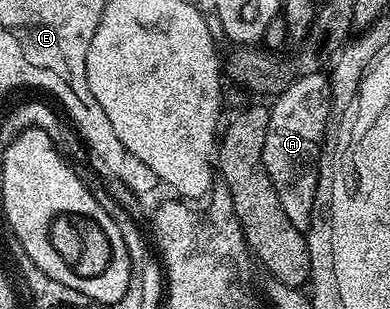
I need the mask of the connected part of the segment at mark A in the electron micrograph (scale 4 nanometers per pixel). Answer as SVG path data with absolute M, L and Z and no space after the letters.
M323 71L298 78L271 101L262 162L278 194L278 202L282 202L282 210L286 210L286 218L301 230L307 230L312 224L320 177L320 149L329 122L330 80Z

